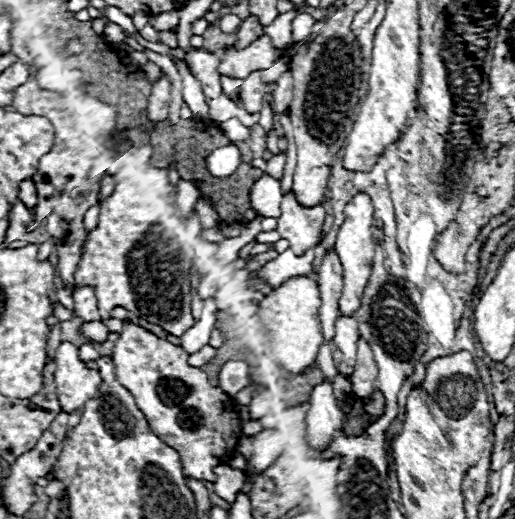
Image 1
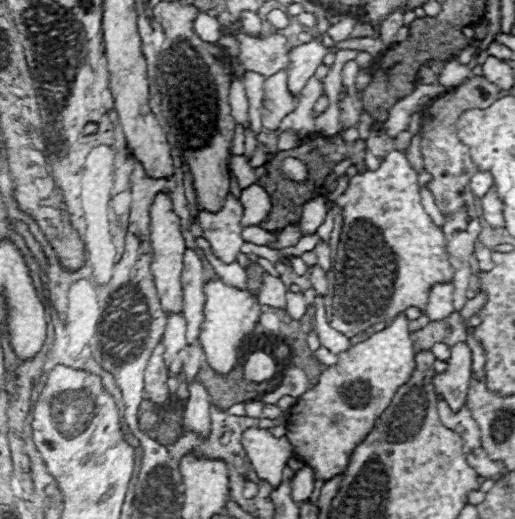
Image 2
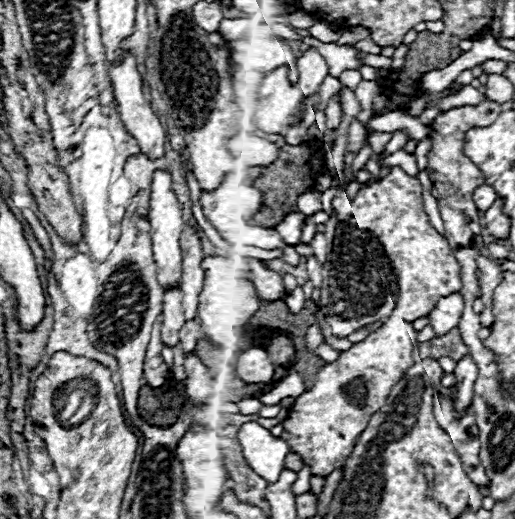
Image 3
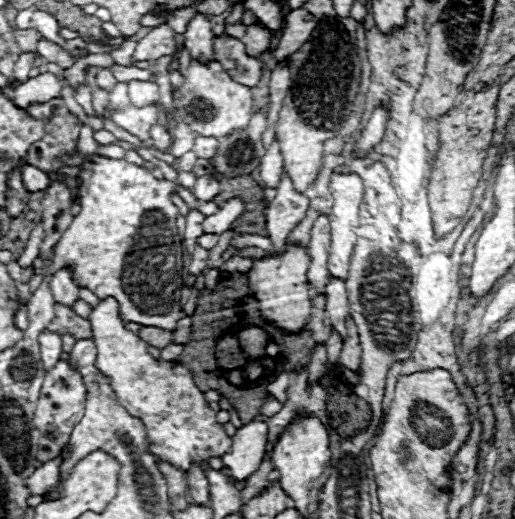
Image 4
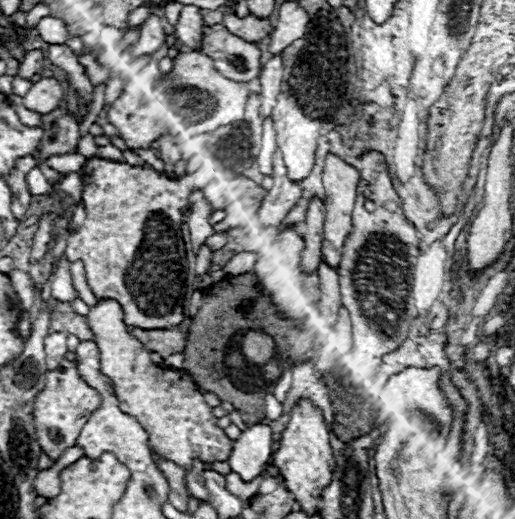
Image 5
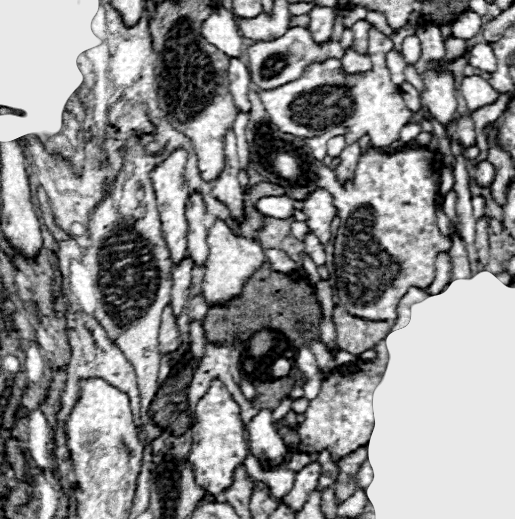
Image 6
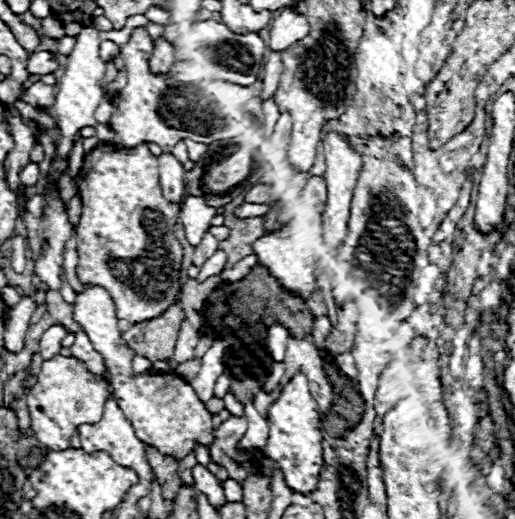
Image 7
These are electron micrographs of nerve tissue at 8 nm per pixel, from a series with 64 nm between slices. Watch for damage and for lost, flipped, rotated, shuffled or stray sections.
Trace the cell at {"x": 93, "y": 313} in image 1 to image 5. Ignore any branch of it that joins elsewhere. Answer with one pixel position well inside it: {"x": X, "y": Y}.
{"x": 62, "y": 289}

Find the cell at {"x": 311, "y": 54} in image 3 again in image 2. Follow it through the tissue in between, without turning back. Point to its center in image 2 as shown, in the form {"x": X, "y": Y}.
{"x": 303, "y": 59}

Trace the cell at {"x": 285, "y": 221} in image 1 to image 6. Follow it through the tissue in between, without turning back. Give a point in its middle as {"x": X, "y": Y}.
{"x": 226, "y": 189}

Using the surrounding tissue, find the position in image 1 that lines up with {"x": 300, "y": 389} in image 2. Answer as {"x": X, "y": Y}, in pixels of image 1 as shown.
{"x": 225, "y": 387}

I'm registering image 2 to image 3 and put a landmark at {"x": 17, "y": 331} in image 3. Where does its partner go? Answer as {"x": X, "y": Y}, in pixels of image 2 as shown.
{"x": 20, "y": 345}

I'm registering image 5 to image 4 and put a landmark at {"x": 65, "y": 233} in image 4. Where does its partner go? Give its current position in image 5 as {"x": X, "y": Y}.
{"x": 70, "y": 238}

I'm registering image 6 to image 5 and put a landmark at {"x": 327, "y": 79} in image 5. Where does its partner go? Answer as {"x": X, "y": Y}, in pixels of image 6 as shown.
{"x": 182, "y": 84}

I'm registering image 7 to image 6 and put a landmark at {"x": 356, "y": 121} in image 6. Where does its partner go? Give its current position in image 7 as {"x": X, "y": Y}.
{"x": 161, "y": 126}

